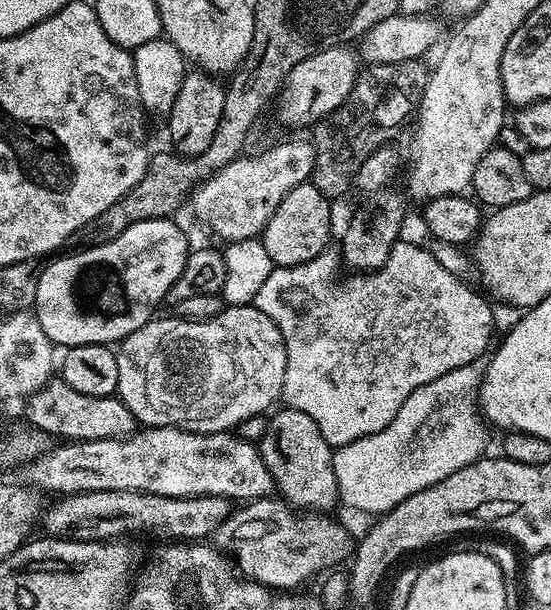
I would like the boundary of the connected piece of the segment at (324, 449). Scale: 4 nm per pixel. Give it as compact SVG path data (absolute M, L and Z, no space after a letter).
M282 408L282 411L271 420L262 434L262 442L257 443L258 450L262 453L264 464L268 472L272 472L276 483L276 490L285 501L295 508L309 508L314 512L330 512L335 505L339 505L338 485L336 472L332 465L332 448L320 436L320 428L312 421L312 416L304 416L304 412Z

